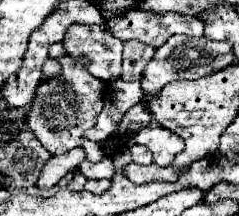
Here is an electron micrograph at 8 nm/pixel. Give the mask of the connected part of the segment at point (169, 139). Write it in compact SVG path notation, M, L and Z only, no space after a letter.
M146 126L138 134L132 134L124 144L128 148L134 144L148 146L158 166L170 166L174 162L174 156L184 150L182 138L162 126Z

